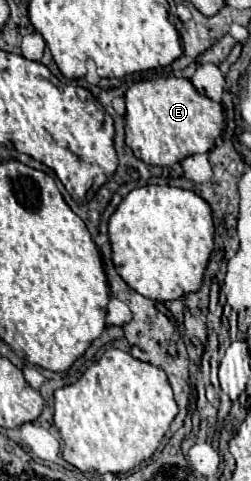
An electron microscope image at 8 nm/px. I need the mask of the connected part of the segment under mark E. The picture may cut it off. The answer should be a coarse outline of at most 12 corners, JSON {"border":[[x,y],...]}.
{"border":[[190,79],[126,91],[126,145],[148,165],[208,153],[222,105]]}

